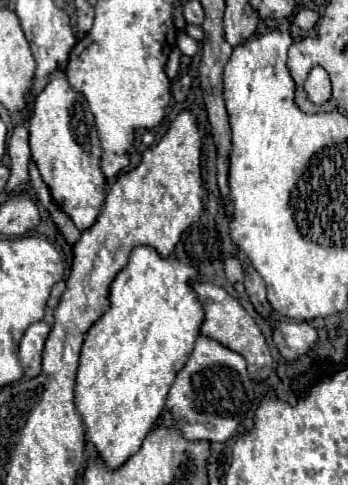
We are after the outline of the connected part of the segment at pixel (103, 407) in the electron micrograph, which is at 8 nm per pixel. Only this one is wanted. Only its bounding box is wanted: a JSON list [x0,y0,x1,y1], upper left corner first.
[75,246,203,468]

